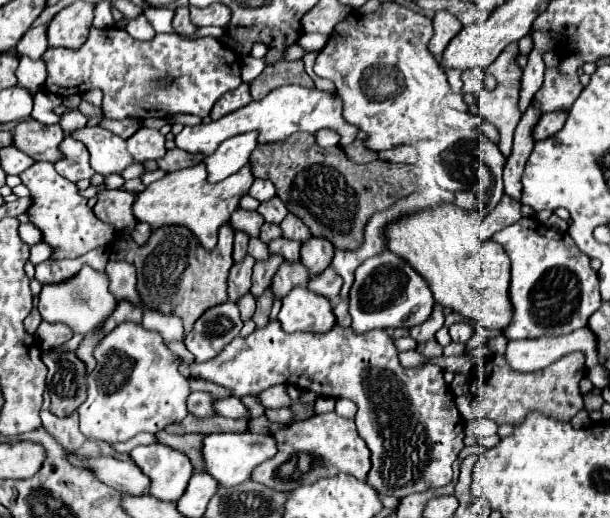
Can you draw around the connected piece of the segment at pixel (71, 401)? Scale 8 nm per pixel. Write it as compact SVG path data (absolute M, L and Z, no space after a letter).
M50 352L42 356L42 362L48 366L46 386L52 400L50 412L66 418L86 400L84 362L80 362L74 352Z

